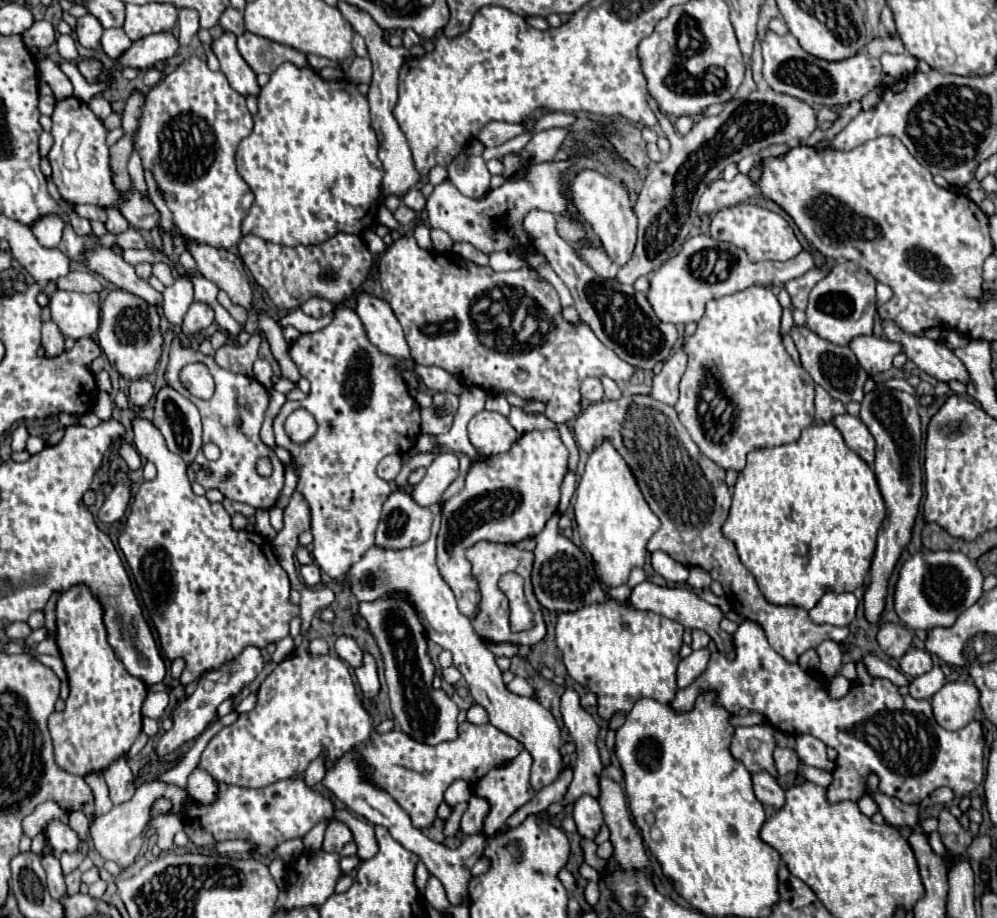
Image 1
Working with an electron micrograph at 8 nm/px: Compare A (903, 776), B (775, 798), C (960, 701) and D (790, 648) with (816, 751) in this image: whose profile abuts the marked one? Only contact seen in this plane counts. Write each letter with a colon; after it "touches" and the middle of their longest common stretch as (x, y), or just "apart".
A: touches (813, 736)
B: apart
C: apart
D: apart

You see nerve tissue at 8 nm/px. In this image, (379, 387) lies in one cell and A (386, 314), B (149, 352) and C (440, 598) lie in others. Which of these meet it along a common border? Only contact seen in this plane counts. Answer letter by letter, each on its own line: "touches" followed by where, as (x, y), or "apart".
A: touches (371, 341)
B: apart
C: touches (356, 562)

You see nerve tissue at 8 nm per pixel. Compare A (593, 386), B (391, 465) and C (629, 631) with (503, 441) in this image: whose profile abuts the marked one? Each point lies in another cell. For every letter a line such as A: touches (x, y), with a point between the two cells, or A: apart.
A: apart
B: apart
C: apart

